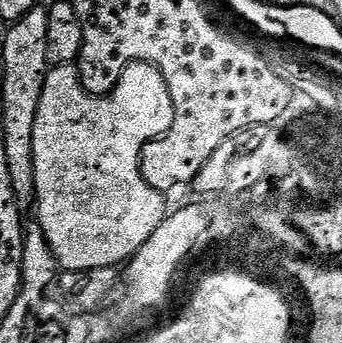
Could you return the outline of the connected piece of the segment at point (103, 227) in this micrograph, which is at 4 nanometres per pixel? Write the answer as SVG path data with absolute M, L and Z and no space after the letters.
M130 63L120 73L115 87L107 93L98 96L90 95L80 84L80 73L75 66L52 67L45 77L45 88L42 89L41 100L38 103L37 120L34 123L33 155L34 173L36 174L36 195L34 214L36 213L38 226L44 230L46 241L54 253L57 264L64 271L93 271L103 267L119 268L127 264L133 255L154 237L154 229L162 225L164 216L169 214L170 207L164 204L165 192L146 185L146 181L140 172L140 154L144 152L144 146L153 139L163 139L164 134L174 125L174 101L170 101L170 89L166 89L166 81L162 73L154 65L149 63Z

